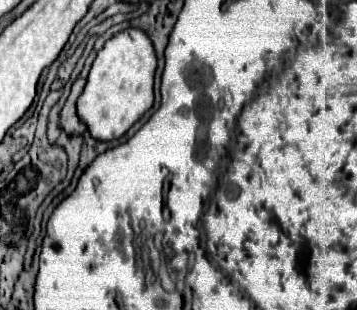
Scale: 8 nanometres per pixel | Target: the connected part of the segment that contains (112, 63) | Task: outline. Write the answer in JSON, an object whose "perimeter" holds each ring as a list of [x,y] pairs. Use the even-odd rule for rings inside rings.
{"perimeter":[[[129,27],[105,43],[93,61],[85,91],[77,101],[79,117],[89,125],[87,129],[95,139],[109,141],[121,137],[145,111],[151,109],[155,69],[157,55],[153,41],[143,29]]]}

